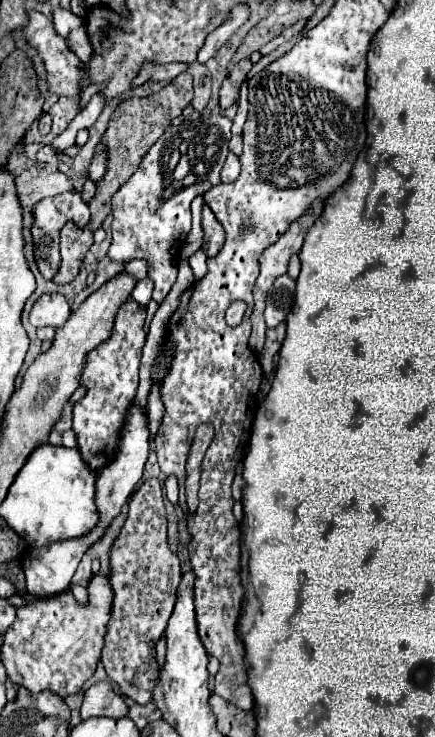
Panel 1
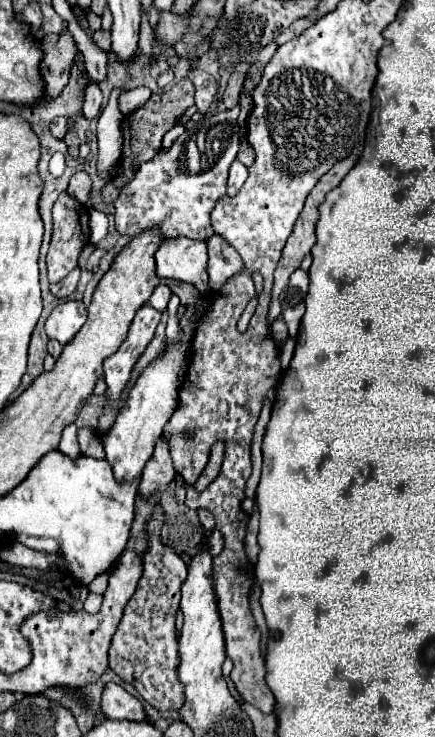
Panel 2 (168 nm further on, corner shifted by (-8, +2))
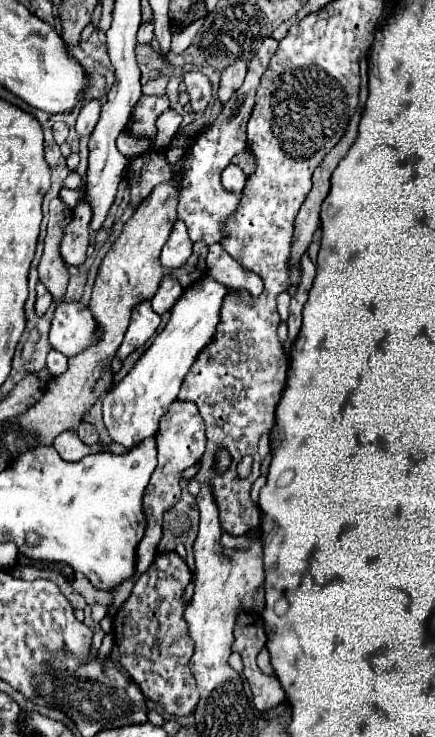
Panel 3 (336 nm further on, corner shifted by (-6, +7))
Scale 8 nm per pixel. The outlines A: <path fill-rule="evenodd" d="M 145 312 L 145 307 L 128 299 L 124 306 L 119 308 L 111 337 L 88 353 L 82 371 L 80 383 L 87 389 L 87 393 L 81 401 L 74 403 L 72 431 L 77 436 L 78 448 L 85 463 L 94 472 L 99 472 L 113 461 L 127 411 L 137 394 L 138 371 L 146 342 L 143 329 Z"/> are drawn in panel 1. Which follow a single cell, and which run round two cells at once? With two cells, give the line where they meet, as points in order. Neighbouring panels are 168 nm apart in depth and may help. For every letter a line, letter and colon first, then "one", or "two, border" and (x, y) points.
A: one

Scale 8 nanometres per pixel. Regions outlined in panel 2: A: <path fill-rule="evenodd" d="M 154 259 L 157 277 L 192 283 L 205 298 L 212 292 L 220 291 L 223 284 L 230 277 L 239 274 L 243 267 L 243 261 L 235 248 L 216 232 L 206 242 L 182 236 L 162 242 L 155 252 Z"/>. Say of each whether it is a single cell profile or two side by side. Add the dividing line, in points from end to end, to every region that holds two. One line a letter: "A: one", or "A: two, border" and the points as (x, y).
A: two, border (206, 242), (208, 286), (212, 291)

